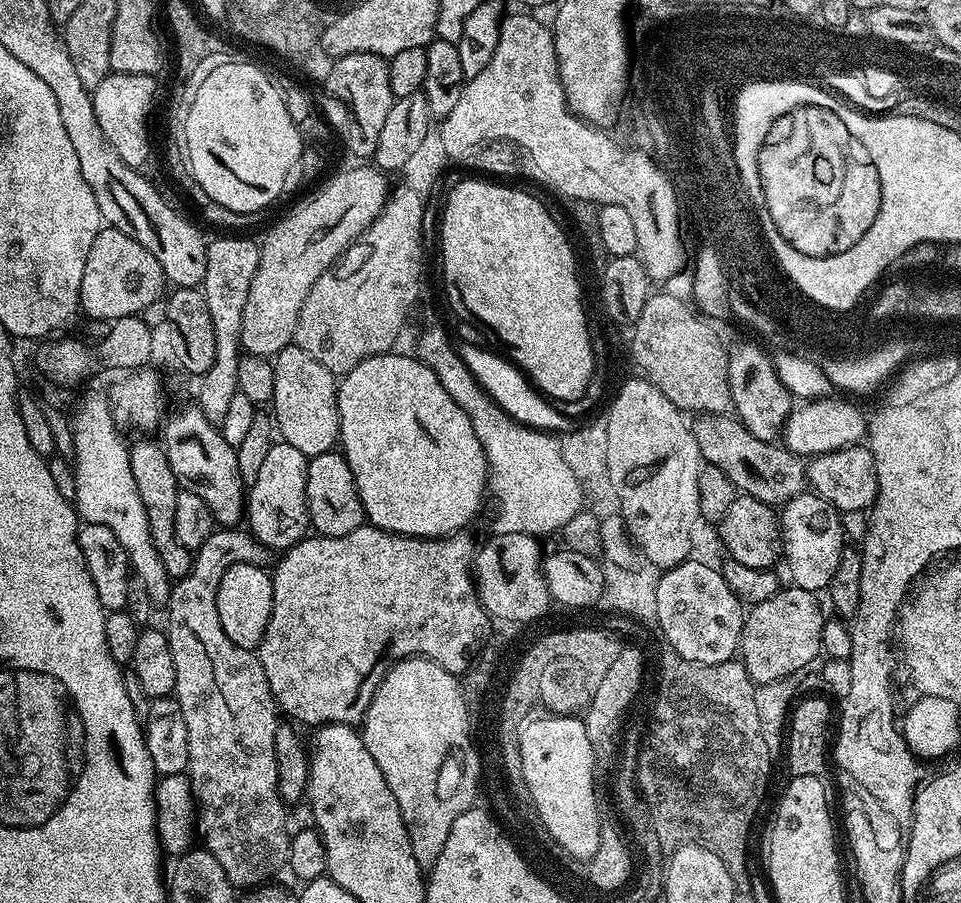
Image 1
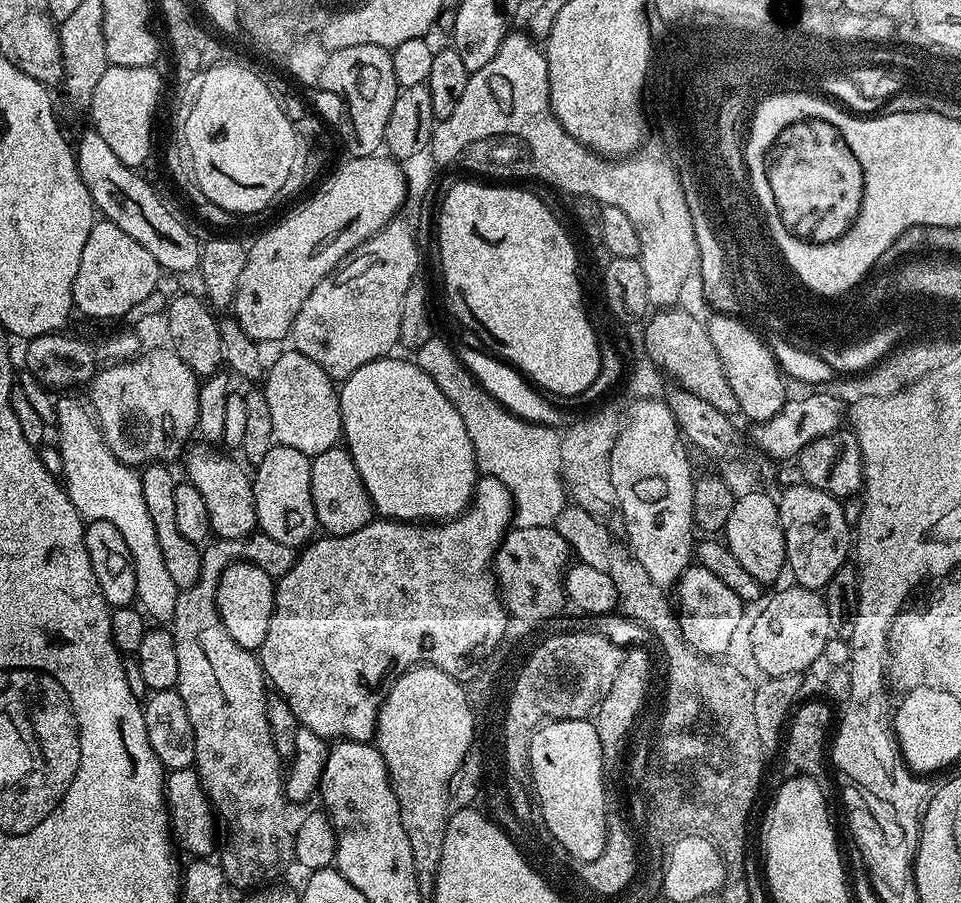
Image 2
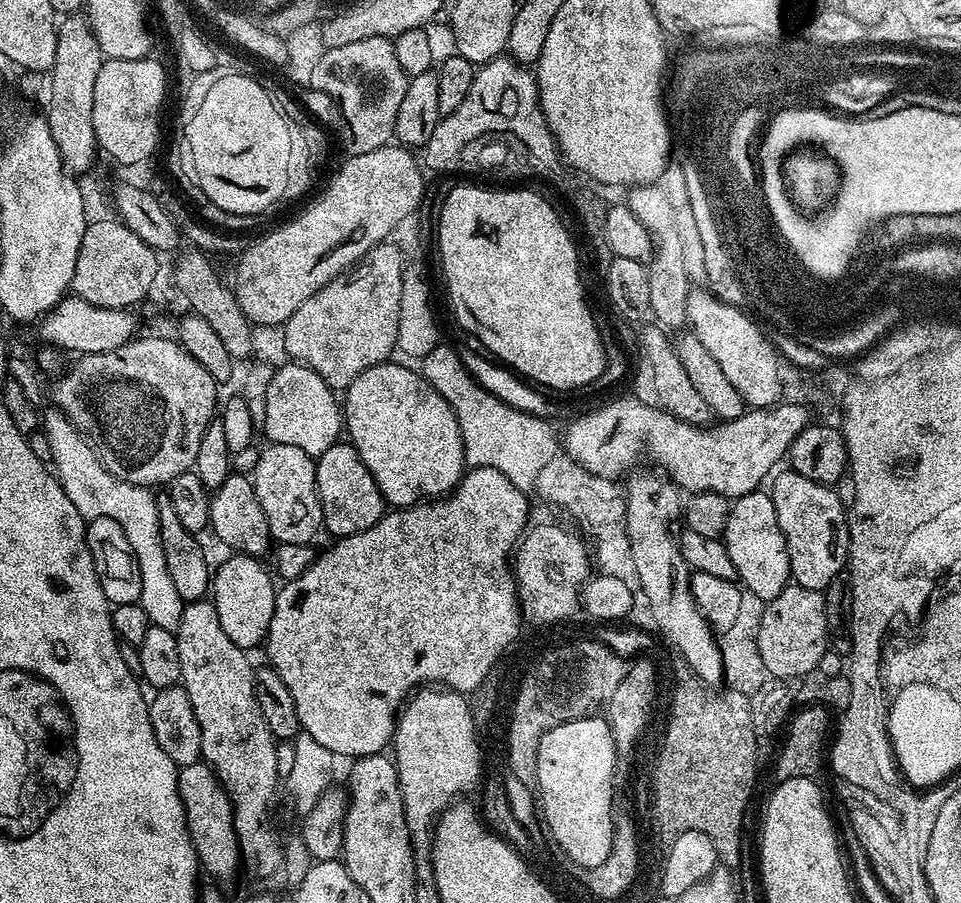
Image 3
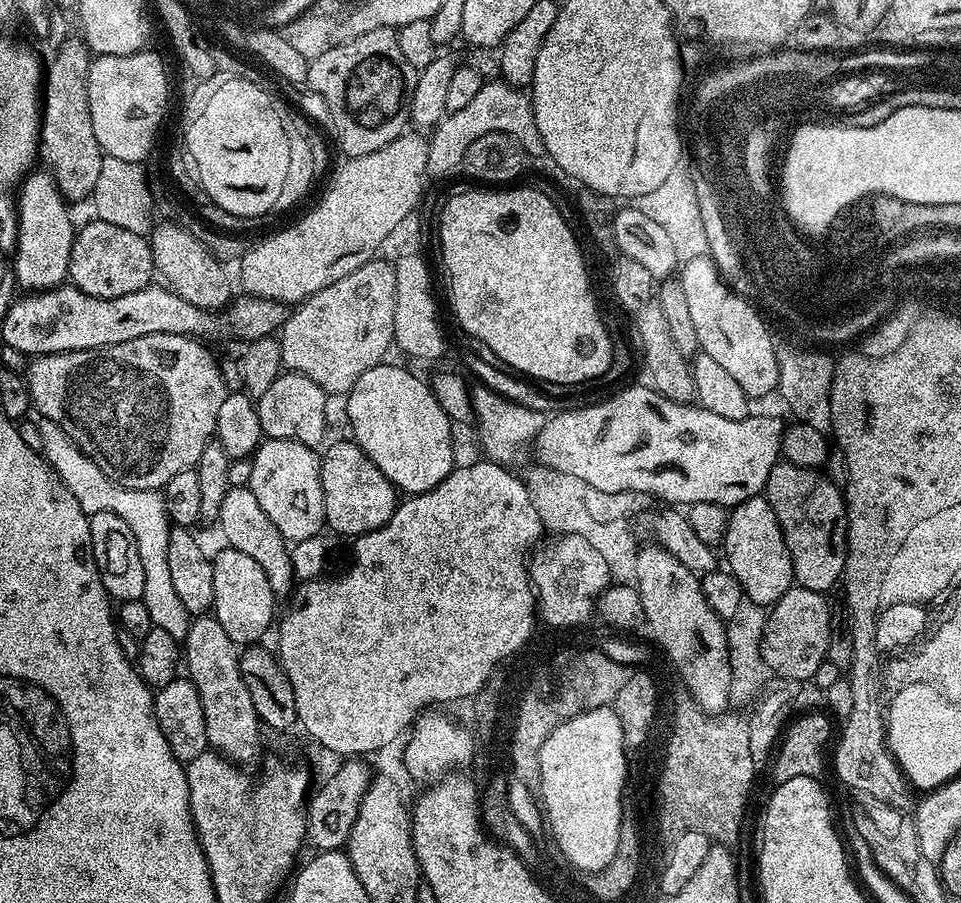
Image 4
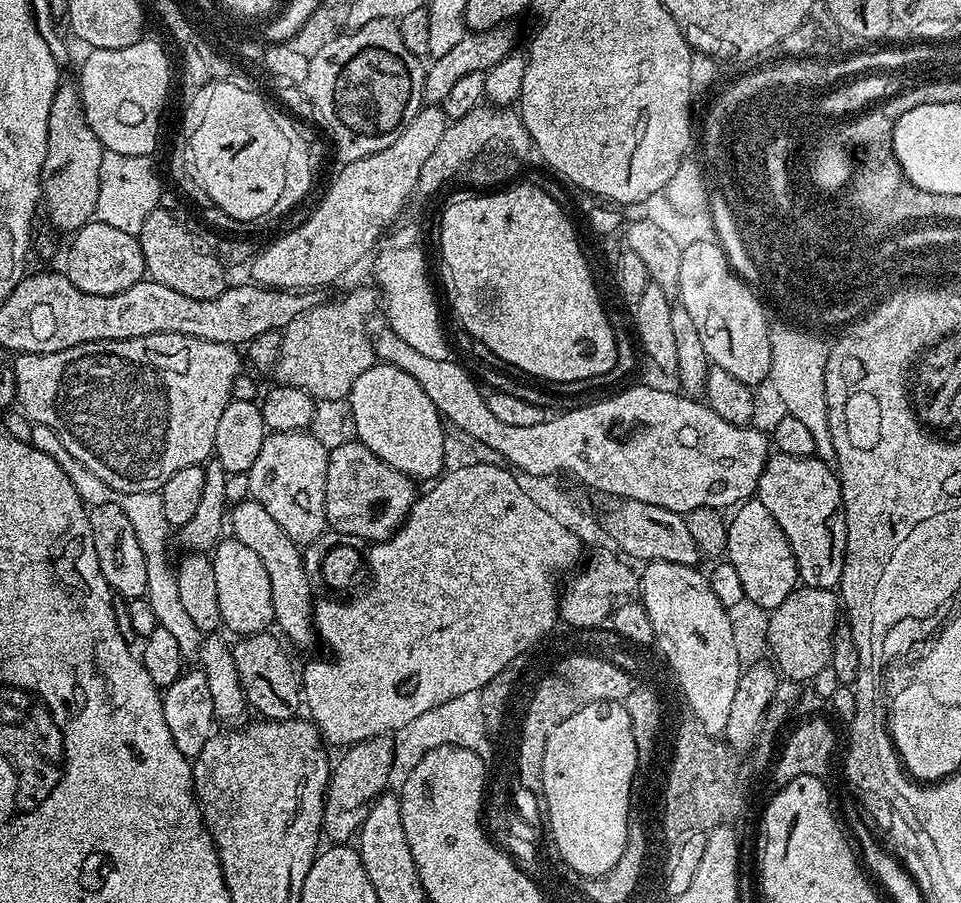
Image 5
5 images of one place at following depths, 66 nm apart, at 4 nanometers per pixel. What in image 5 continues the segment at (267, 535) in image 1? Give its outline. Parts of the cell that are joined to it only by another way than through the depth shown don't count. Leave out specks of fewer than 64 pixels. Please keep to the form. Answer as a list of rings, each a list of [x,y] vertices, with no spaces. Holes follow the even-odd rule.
[[[311,431],[277,432],[265,435],[262,442],[262,451],[254,461],[254,466],[246,473],[251,499],[257,500],[262,506],[266,506],[270,518],[286,530],[286,534],[297,546],[303,546],[314,542],[328,528],[326,518],[326,470],[328,469],[329,448],[318,442],[318,438]]]

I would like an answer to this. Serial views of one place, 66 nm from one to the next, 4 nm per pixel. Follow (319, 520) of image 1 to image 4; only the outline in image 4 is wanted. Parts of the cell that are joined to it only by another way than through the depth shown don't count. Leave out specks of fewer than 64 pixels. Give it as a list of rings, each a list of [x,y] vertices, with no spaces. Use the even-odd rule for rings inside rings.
[[[355,439],[334,441],[320,456],[320,481],[324,503],[324,523],[340,536],[355,538],[378,530],[390,522],[398,503],[398,490],[374,462],[361,450]]]

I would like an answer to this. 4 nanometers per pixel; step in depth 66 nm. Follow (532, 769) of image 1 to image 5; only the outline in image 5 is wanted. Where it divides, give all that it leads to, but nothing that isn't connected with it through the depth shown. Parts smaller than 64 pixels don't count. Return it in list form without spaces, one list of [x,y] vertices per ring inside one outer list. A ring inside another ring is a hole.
[[[621,701],[590,702],[590,706],[582,706],[582,710],[570,714],[570,718],[566,718],[566,722],[562,722],[553,730],[546,742],[546,750],[542,753],[544,758],[542,762],[542,782],[544,783],[542,804],[546,809],[546,824],[548,820],[548,828],[552,831],[552,834],[550,833],[550,840],[557,844],[562,858],[580,876],[598,877],[606,875],[622,857],[624,843],[627,842],[628,800],[633,796],[633,780],[637,776],[635,732],[632,729],[632,725],[631,716]]]

